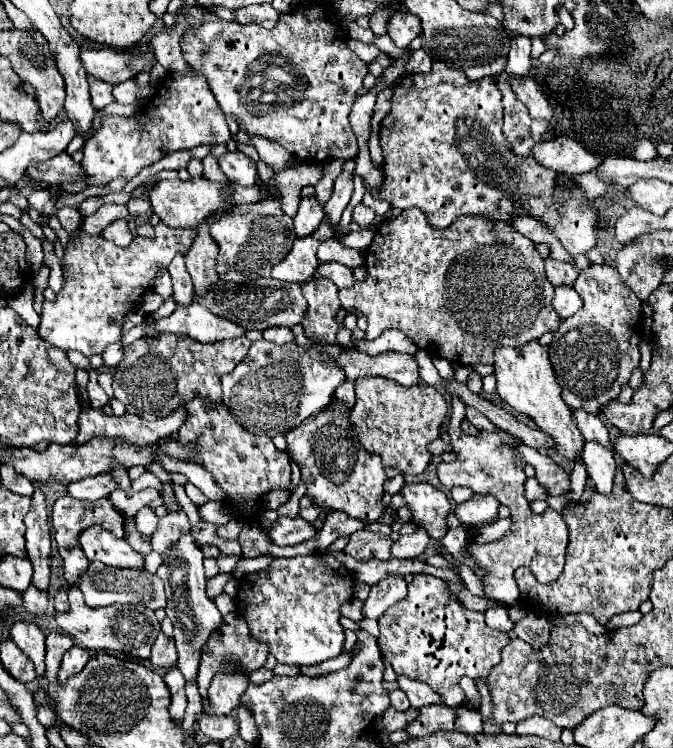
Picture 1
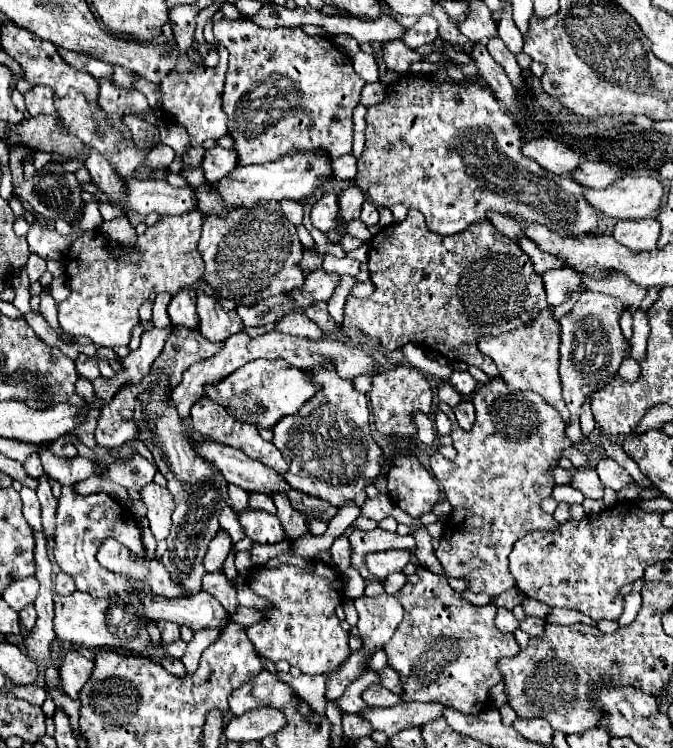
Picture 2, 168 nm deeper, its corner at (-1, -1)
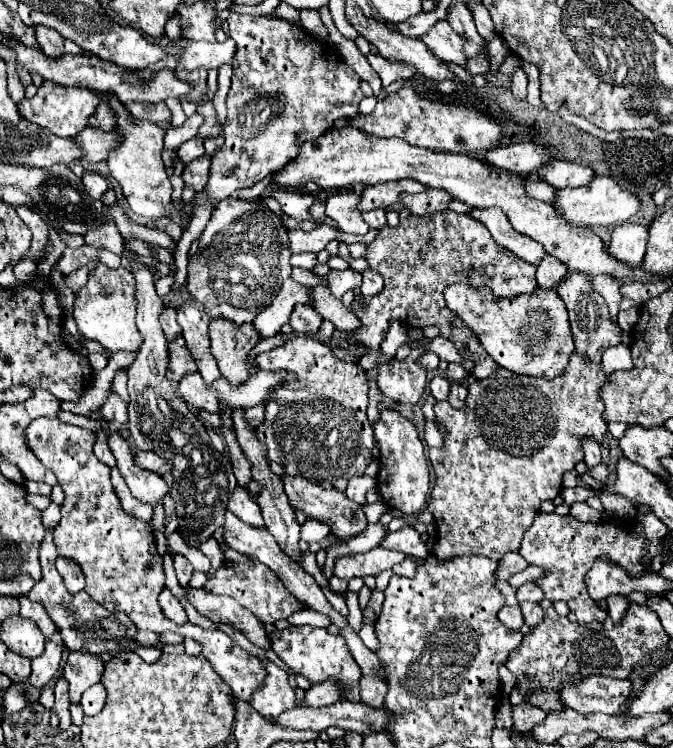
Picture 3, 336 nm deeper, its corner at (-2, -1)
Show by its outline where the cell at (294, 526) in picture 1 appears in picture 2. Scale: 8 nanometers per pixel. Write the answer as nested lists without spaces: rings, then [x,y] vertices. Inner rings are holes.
[[[247,507],[243,511],[237,511],[237,519],[239,519],[245,535],[257,543],[271,545],[271,543],[281,543],[283,539],[287,539],[279,519],[265,511],[253,511],[253,509],[249,511],[249,507]]]

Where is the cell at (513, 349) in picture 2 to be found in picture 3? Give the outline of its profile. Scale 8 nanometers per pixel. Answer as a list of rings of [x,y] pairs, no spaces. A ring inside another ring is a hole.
[[[452,285],[444,293],[448,307],[472,329],[484,351],[504,369],[556,379],[564,373],[574,351],[568,313],[554,289],[536,289],[532,295],[518,295],[514,299],[496,299],[488,289],[474,289],[472,285]]]

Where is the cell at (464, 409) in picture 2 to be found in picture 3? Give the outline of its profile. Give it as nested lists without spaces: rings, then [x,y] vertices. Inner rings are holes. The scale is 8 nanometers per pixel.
[[[452,383],[452,391],[450,391],[450,397],[448,397],[448,403],[450,403],[454,409],[464,409],[466,397],[468,397],[468,389],[466,389],[464,385]]]

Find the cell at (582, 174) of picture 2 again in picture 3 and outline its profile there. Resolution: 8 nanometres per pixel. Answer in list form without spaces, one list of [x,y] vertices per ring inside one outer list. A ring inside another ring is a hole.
[[[558,159],[550,161],[546,167],[538,169],[536,175],[556,189],[582,187],[582,185],[588,185],[596,177],[590,167],[570,163],[570,161],[558,161]]]

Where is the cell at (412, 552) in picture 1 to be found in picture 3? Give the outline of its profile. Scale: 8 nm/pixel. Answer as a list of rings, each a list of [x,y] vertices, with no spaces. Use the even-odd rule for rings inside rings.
[[[374,547],[368,553],[362,555],[350,555],[336,561],[334,575],[346,581],[354,577],[366,577],[366,575],[380,575],[386,569],[392,569],[394,565],[402,563],[406,557],[404,553],[396,550]]]

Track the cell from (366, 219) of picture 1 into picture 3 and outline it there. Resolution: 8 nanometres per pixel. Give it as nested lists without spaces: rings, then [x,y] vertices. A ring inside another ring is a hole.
[[[374,209],[374,211],[364,211],[362,213],[364,221],[374,227],[374,229],[382,229],[386,225],[386,209]]]

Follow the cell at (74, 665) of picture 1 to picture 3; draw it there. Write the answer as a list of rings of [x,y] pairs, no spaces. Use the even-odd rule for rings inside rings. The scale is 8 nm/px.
[[[70,651],[68,663],[66,663],[62,675],[70,685],[70,701],[72,703],[80,703],[82,693],[100,681],[100,677],[102,677],[100,665],[104,671],[104,661],[100,661],[96,655]]]

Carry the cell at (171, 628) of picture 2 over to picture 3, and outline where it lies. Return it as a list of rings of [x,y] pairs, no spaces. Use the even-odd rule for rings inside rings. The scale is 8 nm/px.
[[[164,589],[164,591],[160,593],[160,607],[162,607],[164,615],[166,615],[170,621],[178,623],[178,625],[184,625],[184,623],[188,621],[184,607],[182,607],[180,601],[170,593],[170,589]]]

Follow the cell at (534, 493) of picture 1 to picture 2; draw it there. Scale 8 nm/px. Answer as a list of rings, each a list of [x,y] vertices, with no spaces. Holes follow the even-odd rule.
[[[555,485],[555,489],[553,489],[553,497],[557,499],[557,501],[565,501],[565,503],[583,503],[583,493],[581,491],[577,491],[575,487],[571,487],[571,485]]]

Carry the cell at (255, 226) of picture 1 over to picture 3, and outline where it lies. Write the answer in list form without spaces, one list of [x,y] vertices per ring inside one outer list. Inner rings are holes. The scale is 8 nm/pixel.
[[[228,197],[220,201],[198,241],[200,247],[188,263],[188,291],[206,307],[210,317],[224,317],[236,325],[248,323],[272,303],[272,297],[292,273],[288,229],[262,199],[242,201]]]

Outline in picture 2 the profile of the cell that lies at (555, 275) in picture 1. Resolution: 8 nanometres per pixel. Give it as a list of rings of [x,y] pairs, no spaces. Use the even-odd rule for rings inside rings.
[[[519,237],[519,239],[515,239],[515,243],[523,249],[523,253],[527,253],[531,257],[531,263],[535,265],[537,273],[545,273],[547,269],[557,269],[557,267],[561,269],[563,267],[563,263],[559,259],[555,259],[547,253],[539,253],[539,249],[535,249],[535,245],[531,245],[531,239]]]

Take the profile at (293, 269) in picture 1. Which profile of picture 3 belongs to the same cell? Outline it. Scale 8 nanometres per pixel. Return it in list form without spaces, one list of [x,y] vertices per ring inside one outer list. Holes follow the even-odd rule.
[[[386,181],[386,183],[378,183],[378,185],[366,185],[360,193],[360,203],[358,207],[362,211],[370,211],[376,207],[396,207],[398,203],[398,193],[408,191],[408,193],[420,193],[426,191],[424,185],[420,185],[418,181]]]

